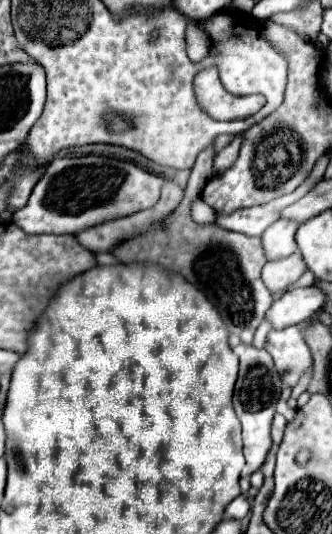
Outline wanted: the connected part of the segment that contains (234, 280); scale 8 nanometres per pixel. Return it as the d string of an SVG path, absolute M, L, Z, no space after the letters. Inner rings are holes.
M210 143L198 154L191 170L185 189L190 189L188 199L182 201L164 219L152 223L152 227L146 233L128 237L118 245L114 245L112 255L118 261L126 261L126 263L132 261L154 261L158 265L162 263L164 267L184 273L186 279L198 289L202 289L204 295L210 299L210 303L222 313L230 333L236 333L242 339L242 343L250 343L256 327L262 323L266 311L274 301L272 293L266 289L266 285L260 279L260 271L266 263L266 257L262 253L262 241L258 237L226 231L214 223L200 225L190 215L190 201L194 199L194 195L200 195L204 183L214 175L212 171L214 157L216 157L214 143Z

